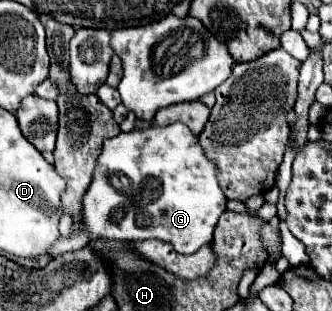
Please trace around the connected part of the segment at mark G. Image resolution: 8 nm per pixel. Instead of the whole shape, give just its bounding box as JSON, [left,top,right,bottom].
[50,124,226,256]

